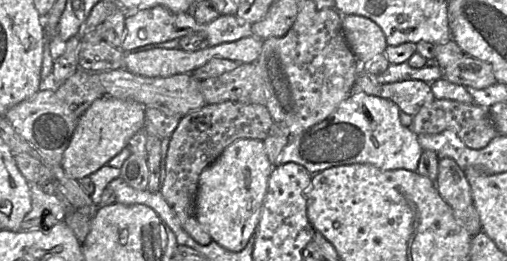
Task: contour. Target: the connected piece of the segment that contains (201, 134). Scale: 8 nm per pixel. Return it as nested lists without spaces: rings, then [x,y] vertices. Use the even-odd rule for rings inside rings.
[[[233,101],[207,104],[181,118],[170,137],[166,176],[160,192],[175,212],[182,228],[197,243],[207,245],[212,241],[196,217],[195,202],[200,174],[234,141],[242,138],[263,141],[272,124],[272,117],[265,105]]]

